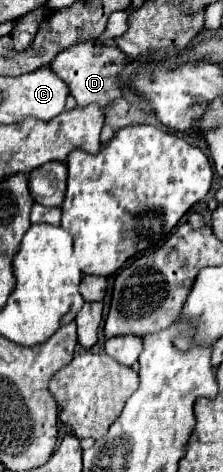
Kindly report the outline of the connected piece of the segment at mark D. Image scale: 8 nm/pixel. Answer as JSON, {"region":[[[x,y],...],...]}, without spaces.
{"region":[[[88,40],[88,42],[80,42],[76,46],[70,46],[68,50],[60,52],[52,60],[50,68],[54,74],[58,74],[70,86],[70,94],[74,94],[78,106],[98,104],[100,108],[106,108],[114,100],[122,98],[118,68],[122,68],[126,62],[128,62],[128,56],[122,54],[120,48],[106,46],[98,40]]]}

